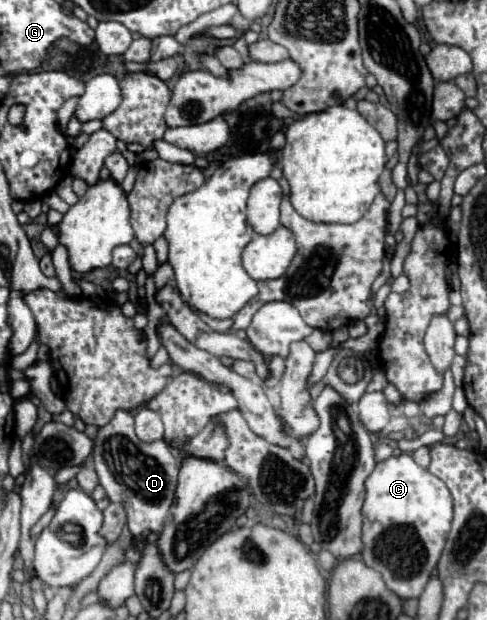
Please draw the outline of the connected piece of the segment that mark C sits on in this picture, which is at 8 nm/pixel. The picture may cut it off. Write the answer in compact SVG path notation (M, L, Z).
M399 454L377 462L375 470L365 480L365 490L361 560L377 570L387 590L401 600L419 598L441 558L451 528L451 492L427 468L417 466L411 454Z

